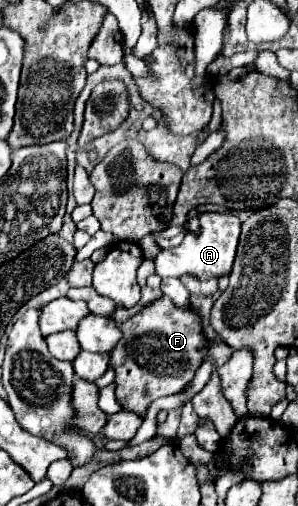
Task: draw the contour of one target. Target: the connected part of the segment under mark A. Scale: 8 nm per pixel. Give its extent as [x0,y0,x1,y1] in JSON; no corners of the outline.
[154,213,240,281]

